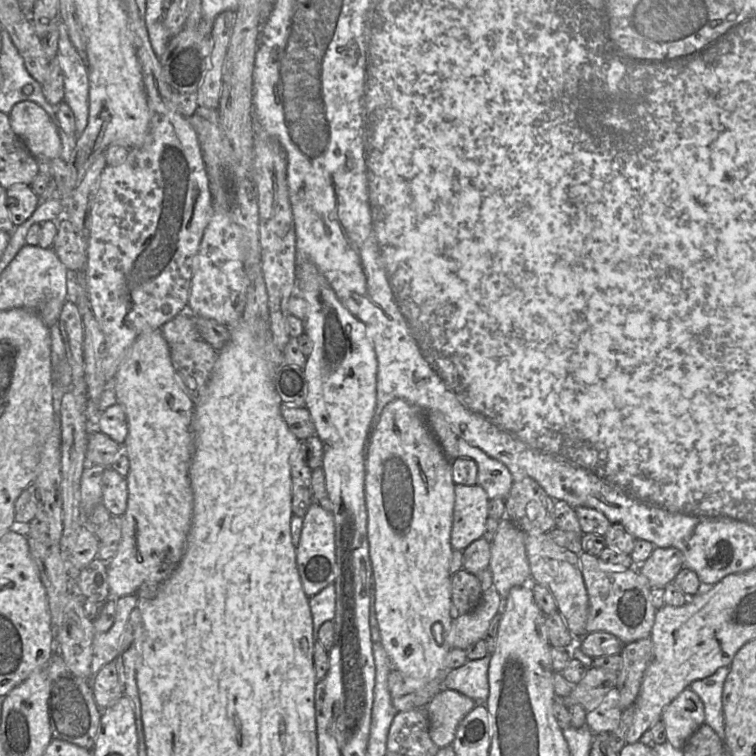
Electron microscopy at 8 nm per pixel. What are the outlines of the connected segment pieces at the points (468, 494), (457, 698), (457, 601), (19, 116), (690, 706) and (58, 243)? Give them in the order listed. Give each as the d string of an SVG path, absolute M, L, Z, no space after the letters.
M479 485L454 487L451 545L453 550L464 551L475 540L482 538L488 516L489 498Z
M444 687L427 705L429 734L435 745L452 746L459 723L476 705L468 696Z
M464 568L451 577L451 617L456 619L473 610L482 599L483 592L476 575Z
M19 102L8 116L12 130L37 160L64 157L57 126L38 104Z
M690 688L684 689L664 709L661 715L668 742L682 749L688 739L705 723L703 702Z
M62 217L57 222L57 235L52 249L67 270L85 269L87 261L87 241L74 229L72 223Z

